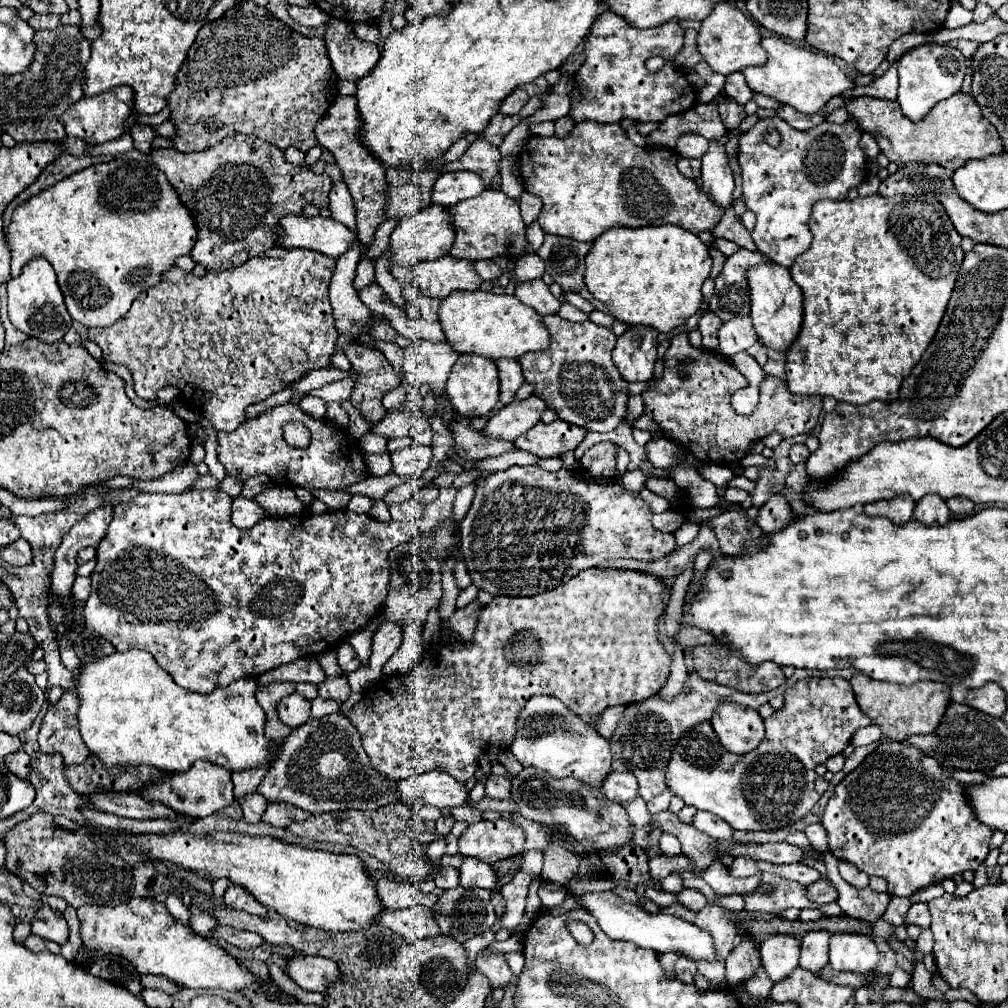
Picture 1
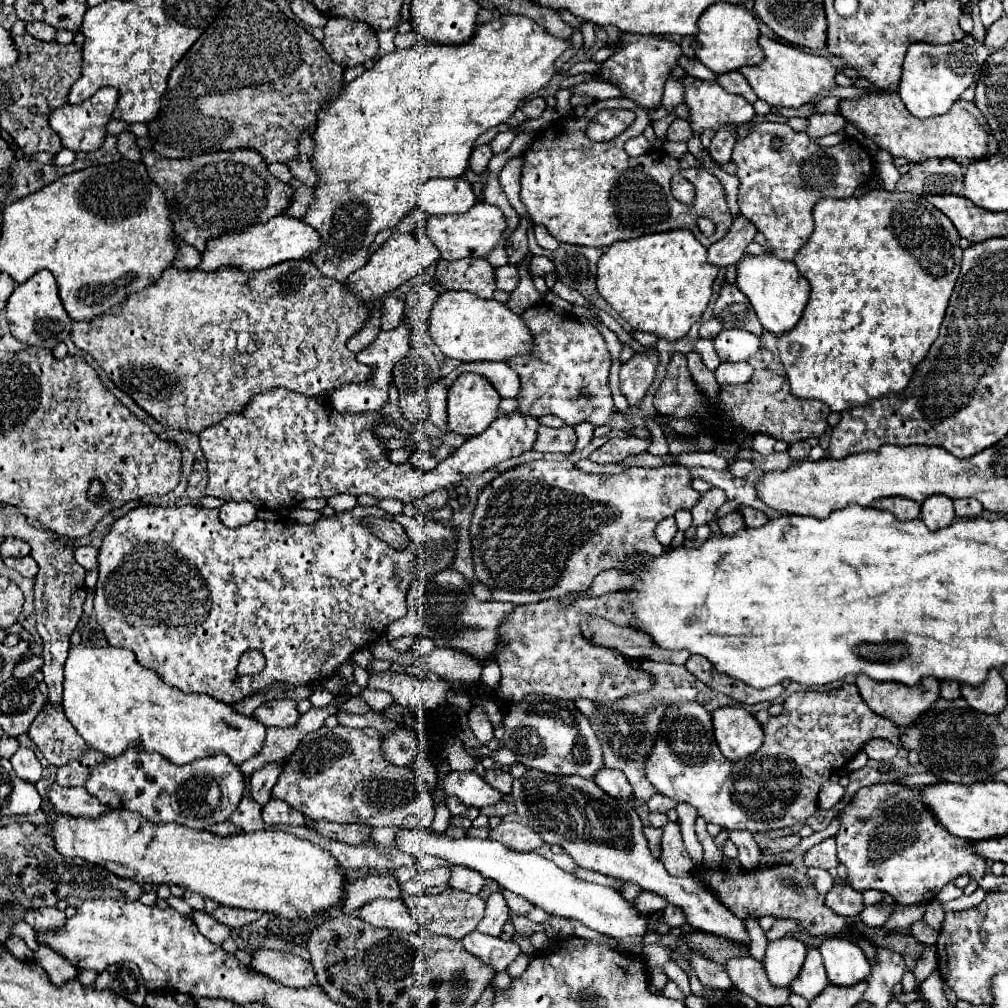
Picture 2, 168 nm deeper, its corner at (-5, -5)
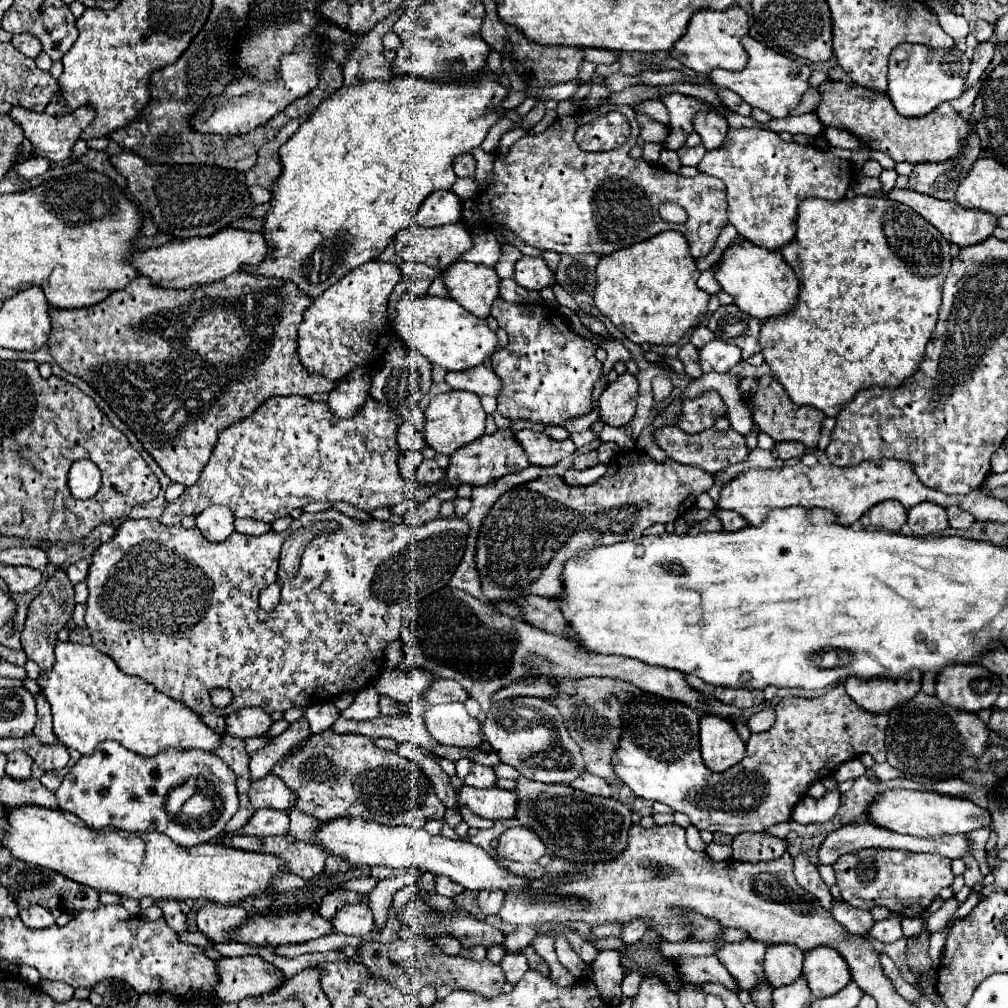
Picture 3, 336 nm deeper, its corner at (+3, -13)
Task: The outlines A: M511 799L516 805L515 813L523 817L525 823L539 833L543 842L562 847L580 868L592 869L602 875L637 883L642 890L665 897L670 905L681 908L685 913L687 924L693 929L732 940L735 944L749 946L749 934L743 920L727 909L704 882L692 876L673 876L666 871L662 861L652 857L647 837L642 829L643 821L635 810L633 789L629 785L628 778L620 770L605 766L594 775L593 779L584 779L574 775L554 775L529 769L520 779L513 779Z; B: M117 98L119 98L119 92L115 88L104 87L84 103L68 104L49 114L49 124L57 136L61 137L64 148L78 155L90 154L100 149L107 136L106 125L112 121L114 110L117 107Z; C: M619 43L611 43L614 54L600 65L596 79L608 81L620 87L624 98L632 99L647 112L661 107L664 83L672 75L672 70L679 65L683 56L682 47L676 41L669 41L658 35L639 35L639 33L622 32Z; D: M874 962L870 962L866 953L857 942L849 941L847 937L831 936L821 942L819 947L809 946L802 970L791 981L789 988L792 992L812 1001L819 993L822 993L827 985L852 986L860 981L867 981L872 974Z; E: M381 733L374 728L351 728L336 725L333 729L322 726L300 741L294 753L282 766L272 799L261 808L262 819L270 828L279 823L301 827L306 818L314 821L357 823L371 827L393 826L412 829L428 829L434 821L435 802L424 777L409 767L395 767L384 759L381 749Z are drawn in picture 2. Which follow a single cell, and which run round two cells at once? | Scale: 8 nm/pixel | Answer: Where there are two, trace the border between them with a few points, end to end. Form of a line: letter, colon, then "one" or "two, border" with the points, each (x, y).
A: two, border (593, 779), (611, 796), (632, 799)
B: one
C: one
D: two, border (819, 947), (824, 972), (829, 983)
E: two, border (273, 797), (284, 800), (306, 817)

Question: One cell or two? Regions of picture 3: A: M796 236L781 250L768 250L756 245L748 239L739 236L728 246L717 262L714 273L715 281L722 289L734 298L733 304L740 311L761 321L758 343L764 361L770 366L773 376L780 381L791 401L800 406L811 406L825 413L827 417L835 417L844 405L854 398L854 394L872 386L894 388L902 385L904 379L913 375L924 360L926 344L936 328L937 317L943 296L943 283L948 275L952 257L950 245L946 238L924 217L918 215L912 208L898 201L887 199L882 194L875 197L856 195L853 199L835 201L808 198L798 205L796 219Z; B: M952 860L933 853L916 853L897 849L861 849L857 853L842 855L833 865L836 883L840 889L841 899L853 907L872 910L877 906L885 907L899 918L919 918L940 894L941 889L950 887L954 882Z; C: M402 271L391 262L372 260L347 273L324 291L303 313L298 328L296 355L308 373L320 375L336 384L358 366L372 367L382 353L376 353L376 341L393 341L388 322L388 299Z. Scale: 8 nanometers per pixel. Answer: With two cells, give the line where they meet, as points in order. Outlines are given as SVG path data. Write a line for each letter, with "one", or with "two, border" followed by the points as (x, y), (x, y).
A: two, border (781, 250), (783, 258), (798, 279), (797, 300), (783, 314), (771, 316), (761, 322)
B: one
C: one

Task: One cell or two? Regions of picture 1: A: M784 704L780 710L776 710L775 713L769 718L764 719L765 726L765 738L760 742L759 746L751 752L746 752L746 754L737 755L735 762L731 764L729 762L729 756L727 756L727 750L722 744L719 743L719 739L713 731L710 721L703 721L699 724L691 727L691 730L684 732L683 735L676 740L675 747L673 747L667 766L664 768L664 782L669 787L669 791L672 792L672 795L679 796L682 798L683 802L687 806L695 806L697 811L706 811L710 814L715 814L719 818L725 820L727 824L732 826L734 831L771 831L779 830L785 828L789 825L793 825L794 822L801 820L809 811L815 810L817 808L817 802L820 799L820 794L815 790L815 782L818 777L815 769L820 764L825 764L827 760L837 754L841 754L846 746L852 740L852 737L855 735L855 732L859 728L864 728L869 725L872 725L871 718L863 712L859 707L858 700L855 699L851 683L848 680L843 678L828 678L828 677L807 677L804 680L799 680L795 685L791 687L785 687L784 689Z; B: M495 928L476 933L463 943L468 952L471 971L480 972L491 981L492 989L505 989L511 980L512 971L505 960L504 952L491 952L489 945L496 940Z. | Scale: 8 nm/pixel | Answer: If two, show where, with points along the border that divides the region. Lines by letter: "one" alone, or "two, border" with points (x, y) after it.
A: one
B: two, border (488, 947), (484, 947), (476, 954), (474, 958), (475, 970)

